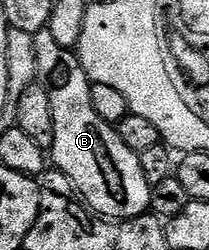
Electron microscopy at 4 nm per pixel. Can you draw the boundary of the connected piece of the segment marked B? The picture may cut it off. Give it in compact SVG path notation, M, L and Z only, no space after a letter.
M47 28L34 37L33 43L37 49L38 71L49 77L47 89L55 120L52 165L54 162L73 181L74 188L82 194L84 205L94 215L110 220L141 217L150 209L151 187L143 176L140 157L127 148L120 133L95 112L91 104L93 83L81 67L80 57L73 50L55 44L55 36Z

